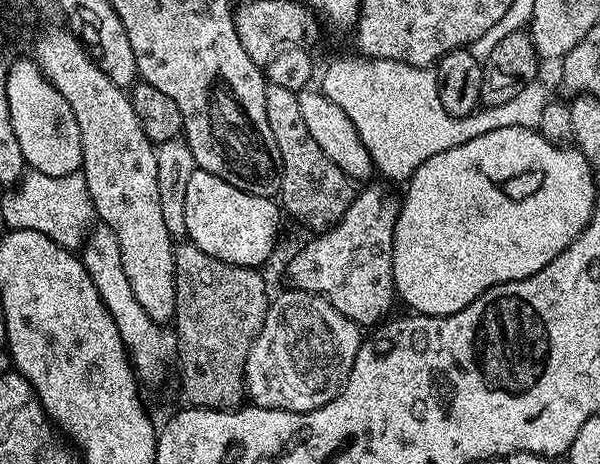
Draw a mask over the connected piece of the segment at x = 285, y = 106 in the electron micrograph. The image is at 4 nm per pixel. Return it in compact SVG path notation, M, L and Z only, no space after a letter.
M269 84L265 90L265 97L267 98L267 126L271 126L271 134L275 134L275 142L279 146L279 158L281 159L280 207L286 213L289 211L295 219L306 224L307 227L317 228L313 230L332 228L343 218L347 206L353 201L354 181L345 176L343 170L335 166L335 162L327 158L322 147L308 133L307 126L303 122L302 111L299 110L297 93L287 90L284 86Z

